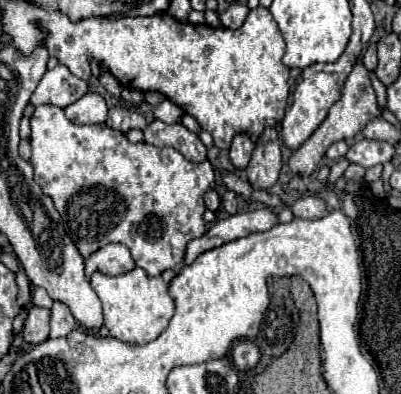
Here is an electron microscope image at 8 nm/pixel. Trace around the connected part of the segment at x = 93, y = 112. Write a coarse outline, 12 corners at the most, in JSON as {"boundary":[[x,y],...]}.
{"boundary":[[86,93],[64,111],[72,123],[104,123],[100,93]]}

